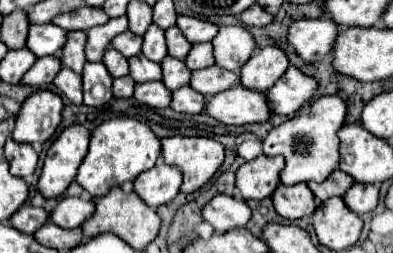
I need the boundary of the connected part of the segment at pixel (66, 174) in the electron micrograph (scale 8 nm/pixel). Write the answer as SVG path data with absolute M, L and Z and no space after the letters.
M73 124L61 132L45 156L45 164L37 182L43 198L59 198L73 182L79 164L89 146L89 130Z

